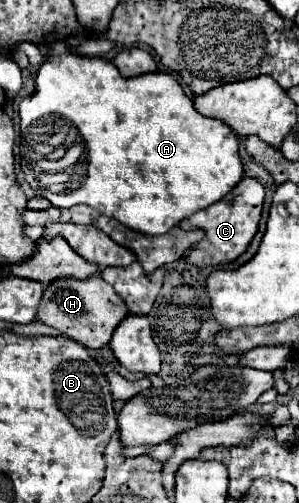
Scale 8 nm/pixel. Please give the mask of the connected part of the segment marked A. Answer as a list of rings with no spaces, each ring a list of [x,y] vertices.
[[[61,41],[49,47],[49,55],[37,73],[33,95],[25,97],[19,105],[19,117],[23,145],[49,143],[53,135],[71,135],[73,147],[59,161],[49,161],[35,151],[23,151],[21,169],[37,195],[61,209],[79,203],[103,209],[119,223],[147,235],[167,233],[167,229],[175,227],[181,219],[223,199],[243,177],[239,145],[233,131],[223,121],[203,117],[169,73],[155,71],[125,79],[111,61],[79,55],[73,47]]]

